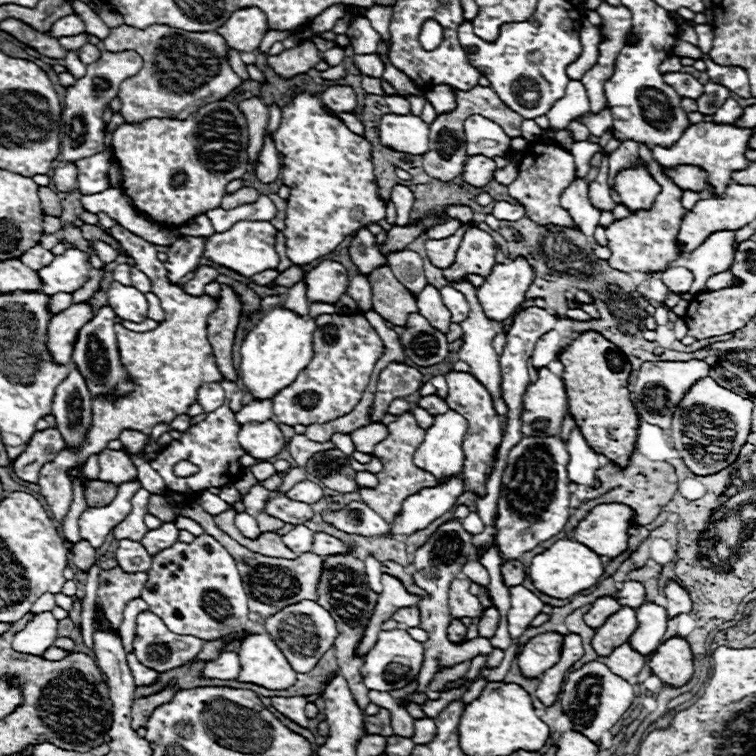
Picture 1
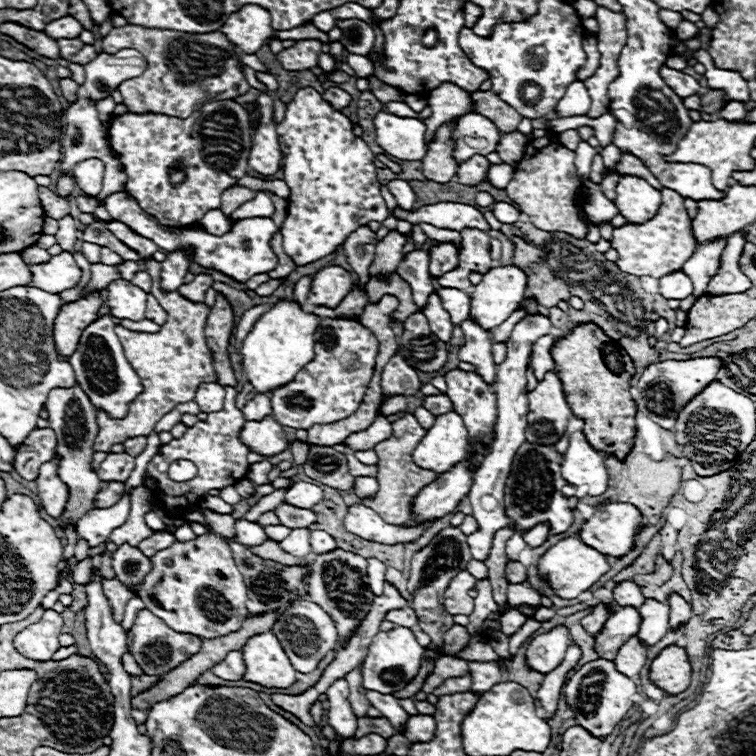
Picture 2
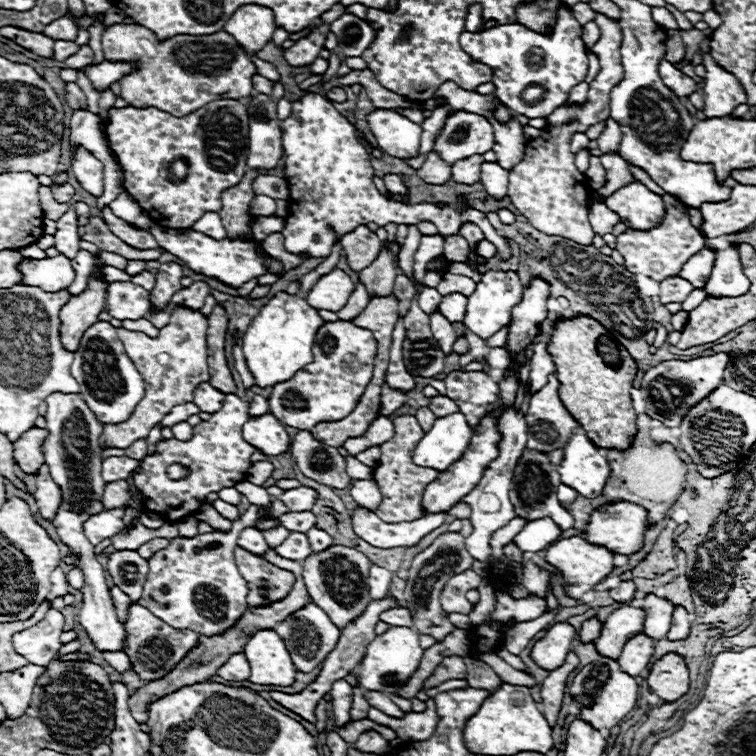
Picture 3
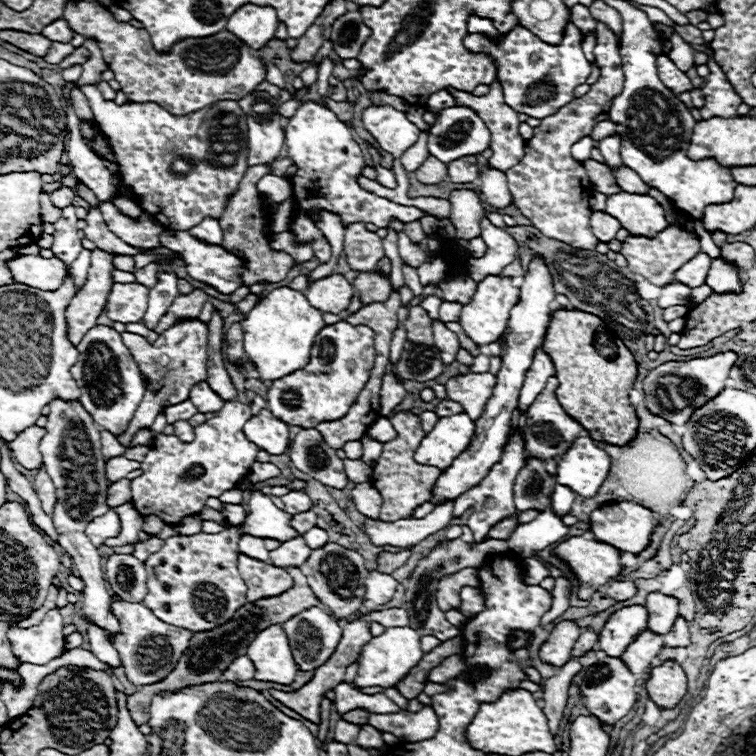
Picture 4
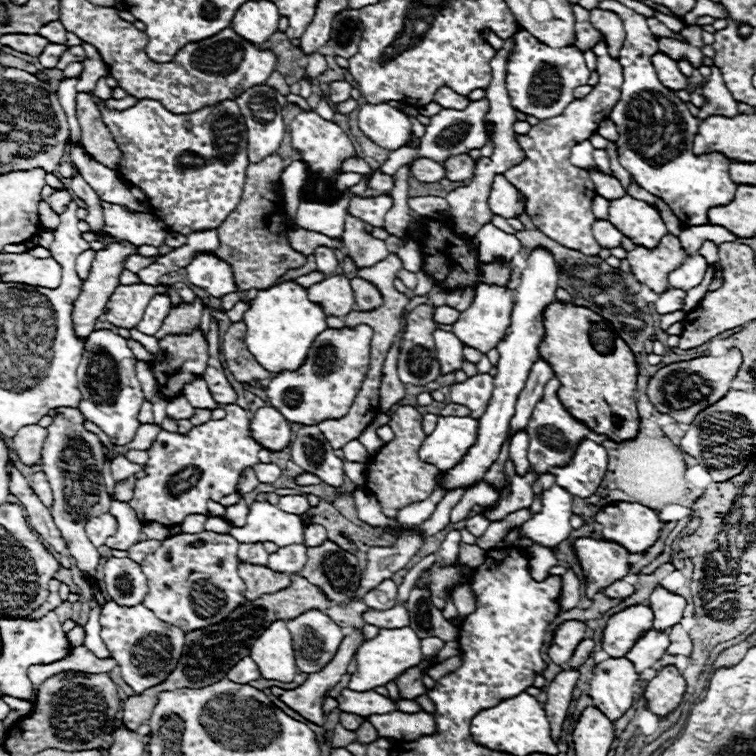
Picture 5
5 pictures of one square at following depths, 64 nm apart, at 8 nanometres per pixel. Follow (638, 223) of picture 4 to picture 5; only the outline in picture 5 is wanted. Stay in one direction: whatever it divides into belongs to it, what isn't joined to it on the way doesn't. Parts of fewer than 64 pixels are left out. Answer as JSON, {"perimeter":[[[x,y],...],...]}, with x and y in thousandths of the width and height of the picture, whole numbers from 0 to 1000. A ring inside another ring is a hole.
{"perimeter":[[[831,257],[817,265],[807,265],[804,291],[839,323],[852,325],[857,331],[868,328],[876,312],[884,307],[868,275]]]}

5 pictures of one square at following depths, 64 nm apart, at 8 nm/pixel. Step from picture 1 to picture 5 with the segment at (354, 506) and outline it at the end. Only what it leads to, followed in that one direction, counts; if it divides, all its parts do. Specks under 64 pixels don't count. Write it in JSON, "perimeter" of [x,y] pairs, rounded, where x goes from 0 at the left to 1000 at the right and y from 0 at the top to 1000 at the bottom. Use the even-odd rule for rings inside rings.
{"perimeter":[[[603,646],[598,651],[593,651],[577,669],[574,680],[561,690],[561,693],[553,693],[550,698],[561,706],[561,709],[574,709],[579,701],[585,701],[593,690],[595,690],[595,672],[614,656],[619,646]]]}

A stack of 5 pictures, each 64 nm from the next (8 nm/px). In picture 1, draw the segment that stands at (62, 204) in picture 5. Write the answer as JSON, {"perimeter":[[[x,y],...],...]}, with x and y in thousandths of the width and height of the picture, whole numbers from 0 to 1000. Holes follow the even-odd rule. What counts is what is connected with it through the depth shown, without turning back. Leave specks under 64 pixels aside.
{"perimeter":[[[98,217],[77,220],[77,222],[71,225],[69,241],[71,241],[71,246],[74,246],[79,254],[95,254],[95,251],[101,249],[101,220],[98,220]]]}

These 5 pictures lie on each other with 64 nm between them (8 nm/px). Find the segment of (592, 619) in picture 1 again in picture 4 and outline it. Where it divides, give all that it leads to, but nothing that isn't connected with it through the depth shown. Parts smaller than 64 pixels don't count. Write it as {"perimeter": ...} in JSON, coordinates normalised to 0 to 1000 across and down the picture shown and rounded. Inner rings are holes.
{"perimeter":[[[770,836],[765,849],[762,849],[762,854],[759,854],[759,860],[757,860],[757,870],[767,870],[775,862],[786,860],[788,854],[791,854],[791,841],[783,839],[783,836]]]}

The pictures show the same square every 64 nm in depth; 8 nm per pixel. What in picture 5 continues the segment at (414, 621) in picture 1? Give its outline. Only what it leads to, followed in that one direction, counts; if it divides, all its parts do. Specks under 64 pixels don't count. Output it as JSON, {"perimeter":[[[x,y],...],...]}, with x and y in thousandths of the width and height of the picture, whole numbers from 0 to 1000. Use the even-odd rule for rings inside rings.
{"perimeter":[[[521,802],[521,804],[508,807],[508,810],[487,807],[479,812],[479,817],[484,825],[500,828],[500,831],[532,831],[532,828],[542,825],[542,815],[540,815],[540,807],[534,802]]]}

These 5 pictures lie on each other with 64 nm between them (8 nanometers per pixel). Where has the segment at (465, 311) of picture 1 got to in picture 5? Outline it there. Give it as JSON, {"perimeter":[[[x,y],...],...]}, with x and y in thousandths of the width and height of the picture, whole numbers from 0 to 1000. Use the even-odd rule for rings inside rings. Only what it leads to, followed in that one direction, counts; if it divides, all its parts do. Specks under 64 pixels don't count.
{"perimeter":[[[582,405],[574,413],[574,426],[577,426],[577,431],[579,429],[601,429],[606,423],[606,418],[608,418],[606,410],[601,410],[595,405]]]}

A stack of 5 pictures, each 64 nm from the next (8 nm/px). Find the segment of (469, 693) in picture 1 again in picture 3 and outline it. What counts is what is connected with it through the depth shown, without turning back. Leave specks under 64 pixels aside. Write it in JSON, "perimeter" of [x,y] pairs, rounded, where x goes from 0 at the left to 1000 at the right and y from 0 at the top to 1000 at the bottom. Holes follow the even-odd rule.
{"perimeter":[[[614,870],[616,873],[616,881],[619,881],[619,907],[624,910],[643,910],[643,913],[653,913],[659,910],[659,905],[664,905],[664,899],[653,892],[653,886],[635,876],[635,873],[627,873],[627,870]]]}

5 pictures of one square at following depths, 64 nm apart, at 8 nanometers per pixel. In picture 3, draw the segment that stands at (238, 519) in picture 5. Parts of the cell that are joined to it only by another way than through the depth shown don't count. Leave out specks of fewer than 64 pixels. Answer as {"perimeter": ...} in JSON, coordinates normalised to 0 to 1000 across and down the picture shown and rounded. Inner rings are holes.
{"perimeter":[[[286,661],[280,669],[283,669],[296,685],[302,685],[302,688],[307,688],[307,690],[312,690],[312,688],[317,685],[317,677],[315,677],[315,672],[312,672],[310,667],[302,667],[302,664],[296,664],[296,661]]]}

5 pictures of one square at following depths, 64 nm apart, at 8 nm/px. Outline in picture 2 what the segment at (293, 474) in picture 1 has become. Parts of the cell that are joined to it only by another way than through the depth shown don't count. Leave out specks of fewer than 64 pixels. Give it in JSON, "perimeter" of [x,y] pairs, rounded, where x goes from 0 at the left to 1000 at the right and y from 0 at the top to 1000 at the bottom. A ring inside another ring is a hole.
{"perimeter":[[[381,646],[366,647],[361,652],[347,657],[343,665],[332,671],[332,673],[329,672],[323,684],[329,689],[340,690],[343,680],[361,675],[374,663],[380,648]]]}

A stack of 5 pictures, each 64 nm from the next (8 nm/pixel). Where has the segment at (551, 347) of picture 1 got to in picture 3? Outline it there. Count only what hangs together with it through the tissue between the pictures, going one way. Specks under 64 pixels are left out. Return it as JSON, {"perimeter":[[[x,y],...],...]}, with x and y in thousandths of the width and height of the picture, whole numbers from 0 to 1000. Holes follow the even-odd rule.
{"perimeter":[[[712,452],[704,460],[704,476],[701,476],[701,495],[698,495],[698,521],[704,524],[706,519],[712,519],[725,497],[733,495],[733,479],[730,471],[722,463],[722,452]]]}

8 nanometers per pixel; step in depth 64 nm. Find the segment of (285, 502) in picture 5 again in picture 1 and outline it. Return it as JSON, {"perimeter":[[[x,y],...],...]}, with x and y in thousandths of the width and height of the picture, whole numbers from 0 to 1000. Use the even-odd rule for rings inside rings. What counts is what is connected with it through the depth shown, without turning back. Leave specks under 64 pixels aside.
{"perimeter":[[[399,635],[399,638],[394,638],[378,656],[381,656],[384,661],[389,661],[389,664],[415,667],[415,664],[421,664],[421,661],[429,656],[429,648],[426,648],[421,640],[410,638],[410,635]]]}

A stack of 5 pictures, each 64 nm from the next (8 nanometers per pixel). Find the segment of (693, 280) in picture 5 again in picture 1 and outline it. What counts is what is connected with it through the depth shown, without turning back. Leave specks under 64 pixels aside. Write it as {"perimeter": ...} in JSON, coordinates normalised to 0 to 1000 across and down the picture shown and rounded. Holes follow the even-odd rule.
{"perimeter":[[[944,307],[934,315],[918,333],[913,333],[902,352],[918,362],[915,389],[926,389],[934,384],[934,370],[960,354],[966,354],[971,341],[971,307]]]}

